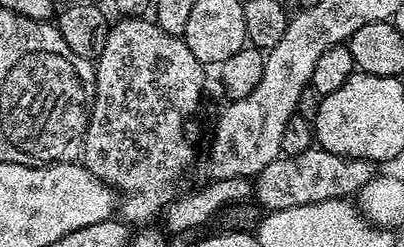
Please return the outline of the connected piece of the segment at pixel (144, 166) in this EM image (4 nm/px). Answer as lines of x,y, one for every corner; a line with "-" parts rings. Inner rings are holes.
121,17
109,28
107,45
95,61
95,70
95,97
83,140
83,165
96,179
125,194
119,199
119,215
124,222
149,223
178,197
177,182
193,163
193,143
185,132
185,122
201,107
206,68
187,49
182,36
167,33
149,17

